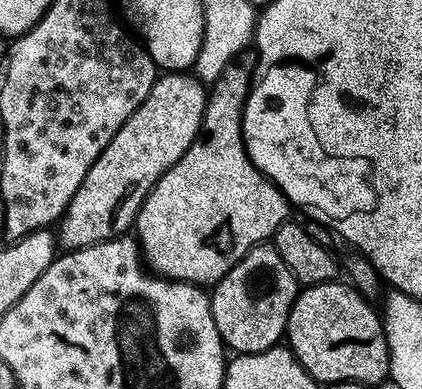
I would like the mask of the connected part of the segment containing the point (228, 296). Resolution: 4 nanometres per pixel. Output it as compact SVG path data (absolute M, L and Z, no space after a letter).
M272 244L256 245L223 279L212 286L209 306L221 341L234 354L262 353L274 348L287 333L289 314L299 286L287 263L279 259Z

